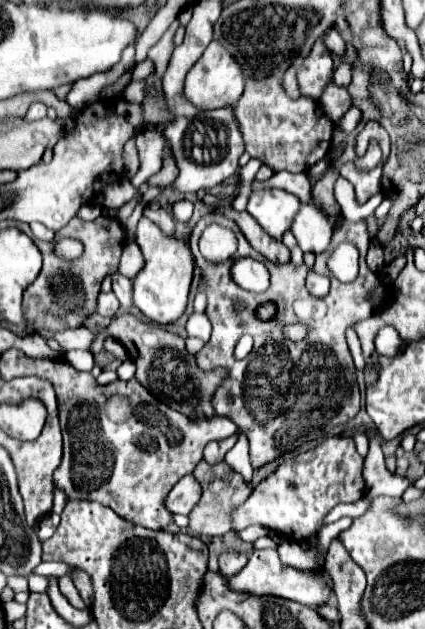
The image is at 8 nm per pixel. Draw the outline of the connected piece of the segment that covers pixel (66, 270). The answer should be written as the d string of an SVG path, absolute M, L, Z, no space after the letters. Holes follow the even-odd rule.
M98 216L92 222L84 222L80 218L72 218L68 226L64 226L54 242L42 242L36 240L36 246L42 252L42 270L40 276L26 288L24 296L24 312L26 312L26 324L32 332L38 330L50 330L60 332L66 328L78 328L84 326L90 314L94 314L96 300L100 294L100 284L104 276L118 270L120 254L122 254L122 242L120 236L116 236L116 230L112 226L112 218ZM62 238L74 238L84 246L84 252L74 262L60 262L60 258L54 254L54 246Z

